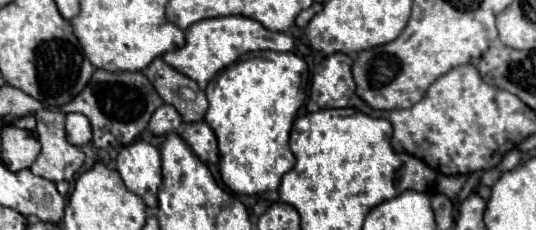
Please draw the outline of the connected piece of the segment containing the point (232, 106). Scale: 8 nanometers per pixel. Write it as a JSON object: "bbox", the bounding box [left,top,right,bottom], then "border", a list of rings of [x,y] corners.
{"bbox":[205,50,309,196],"border":[[[273,50],[249,52],[241,56],[233,66],[221,70],[209,82],[205,90],[209,100],[205,122],[213,128],[219,140],[219,170],[223,184],[229,190],[237,194],[255,196],[279,188],[283,174],[287,174],[295,166],[295,156],[289,150],[289,132],[297,116],[297,110],[301,108],[307,96],[305,92],[307,84],[309,84],[307,62],[295,56],[293,52],[273,52]]]}

